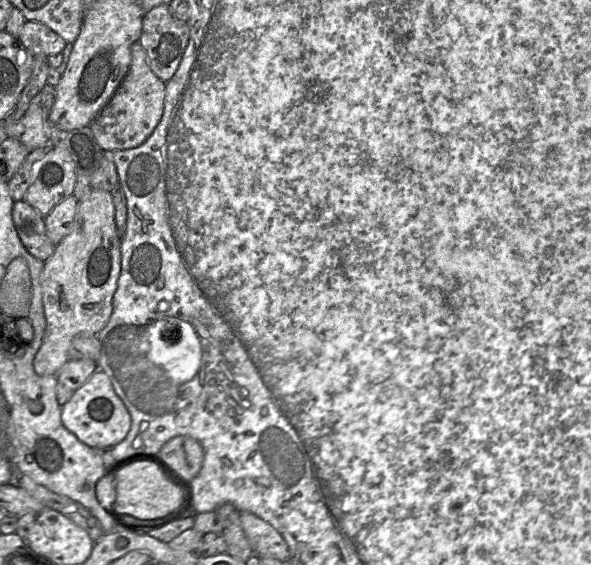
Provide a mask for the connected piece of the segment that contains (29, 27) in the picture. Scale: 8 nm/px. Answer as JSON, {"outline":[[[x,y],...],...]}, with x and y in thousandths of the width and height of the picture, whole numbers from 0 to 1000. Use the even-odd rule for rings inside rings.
{"outline":[[[44,37],[29,69],[61,101],[85,99],[107,90],[113,74],[80,44]]]}

